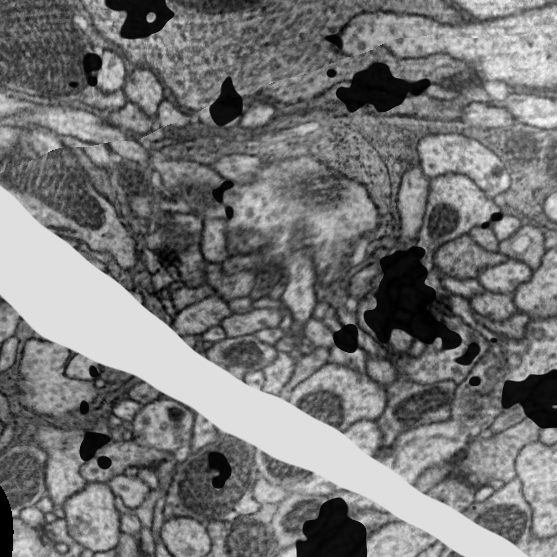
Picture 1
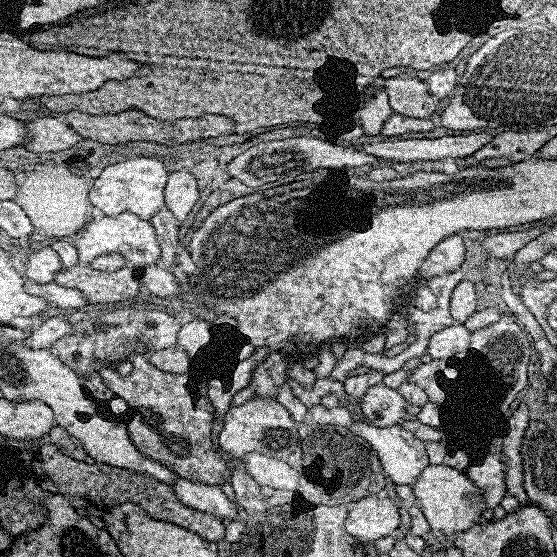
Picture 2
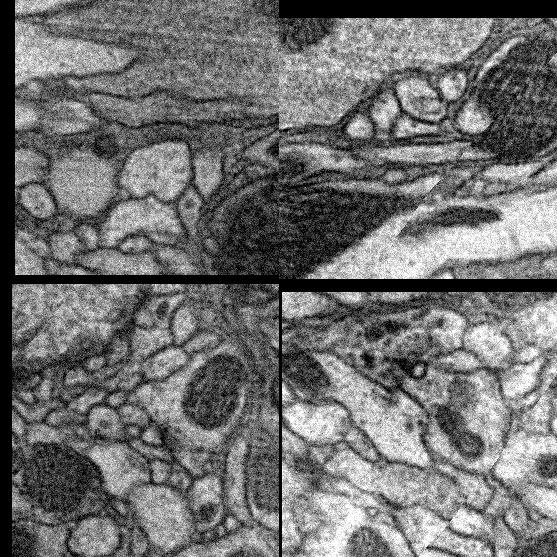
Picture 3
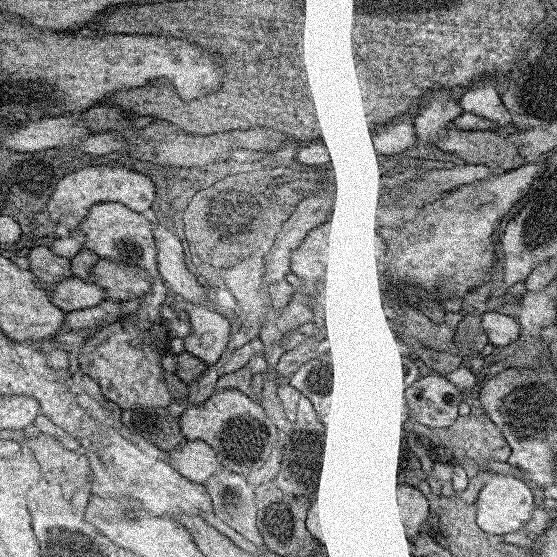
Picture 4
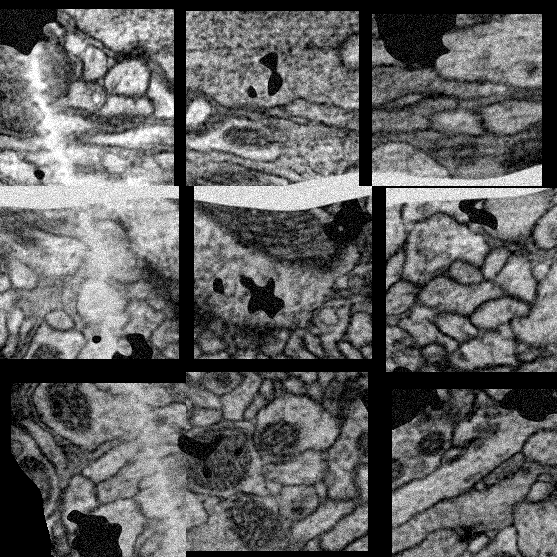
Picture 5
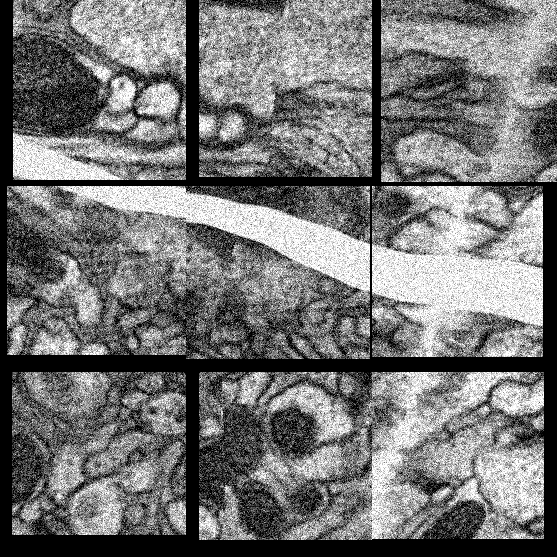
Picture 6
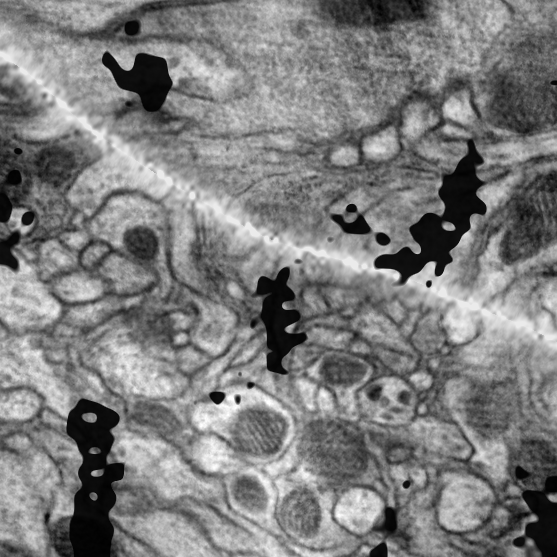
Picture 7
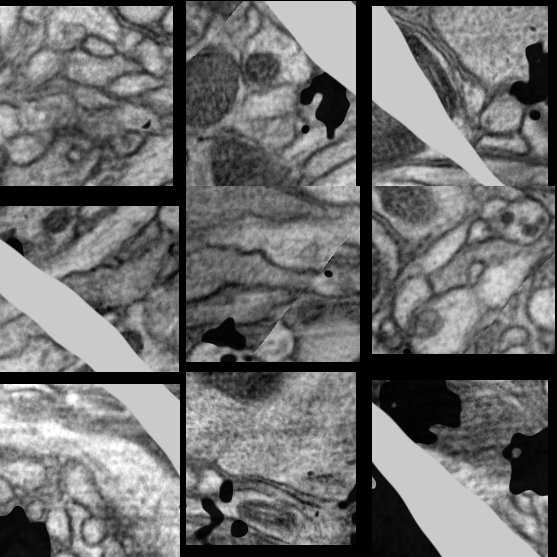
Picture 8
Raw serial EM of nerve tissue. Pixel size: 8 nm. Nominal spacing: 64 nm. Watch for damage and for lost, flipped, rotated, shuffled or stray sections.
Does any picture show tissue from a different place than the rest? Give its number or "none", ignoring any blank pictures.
none

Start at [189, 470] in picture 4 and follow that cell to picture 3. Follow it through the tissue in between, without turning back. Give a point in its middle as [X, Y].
[552, 504]

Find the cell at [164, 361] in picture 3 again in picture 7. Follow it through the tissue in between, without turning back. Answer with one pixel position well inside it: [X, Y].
[460, 329]

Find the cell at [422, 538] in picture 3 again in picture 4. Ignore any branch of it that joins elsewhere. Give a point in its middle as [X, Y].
[163, 540]

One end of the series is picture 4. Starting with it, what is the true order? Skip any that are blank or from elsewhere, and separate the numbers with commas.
4, 7, 1, 6, 5, 8, 2, 3

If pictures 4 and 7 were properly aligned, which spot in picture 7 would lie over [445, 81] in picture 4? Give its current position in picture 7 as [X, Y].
[423, 91]

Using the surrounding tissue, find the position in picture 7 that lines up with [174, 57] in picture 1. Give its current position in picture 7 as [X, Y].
[386, 77]

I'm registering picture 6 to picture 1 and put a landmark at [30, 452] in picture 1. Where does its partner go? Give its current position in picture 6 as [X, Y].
[31, 447]

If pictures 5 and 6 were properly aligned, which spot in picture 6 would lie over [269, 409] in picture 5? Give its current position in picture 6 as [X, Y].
[282, 397]

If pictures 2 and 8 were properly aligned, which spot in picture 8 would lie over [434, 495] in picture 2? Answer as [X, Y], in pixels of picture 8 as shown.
[467, 319]

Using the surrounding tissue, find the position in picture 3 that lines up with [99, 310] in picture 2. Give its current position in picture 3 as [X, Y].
[392, 310]

